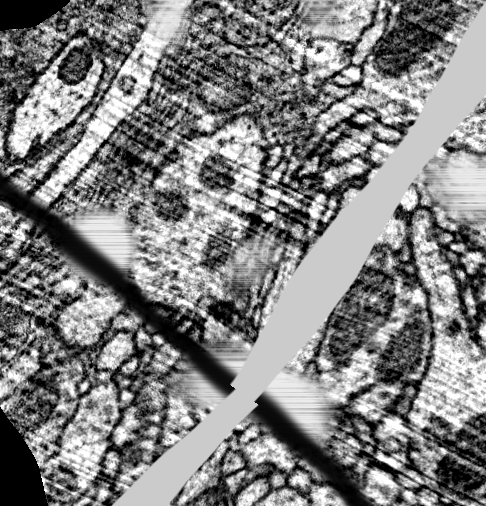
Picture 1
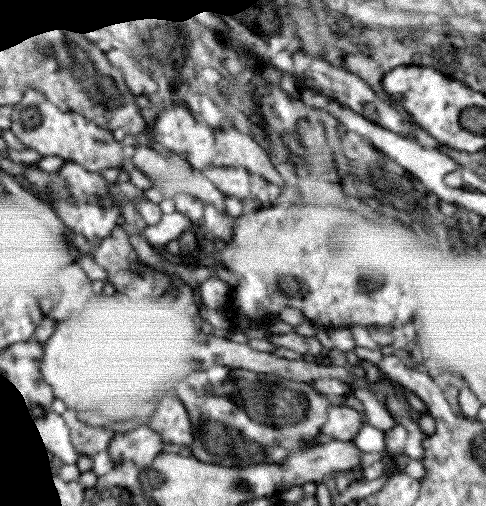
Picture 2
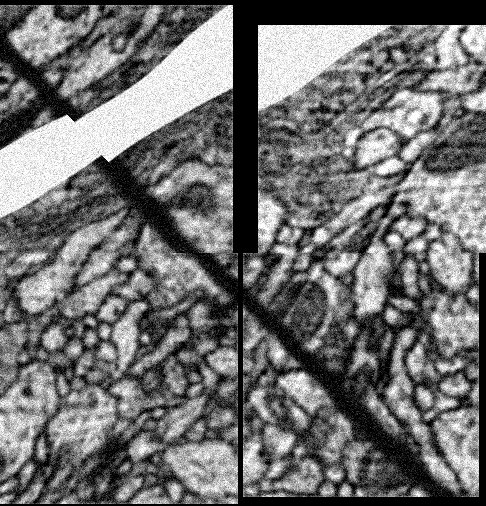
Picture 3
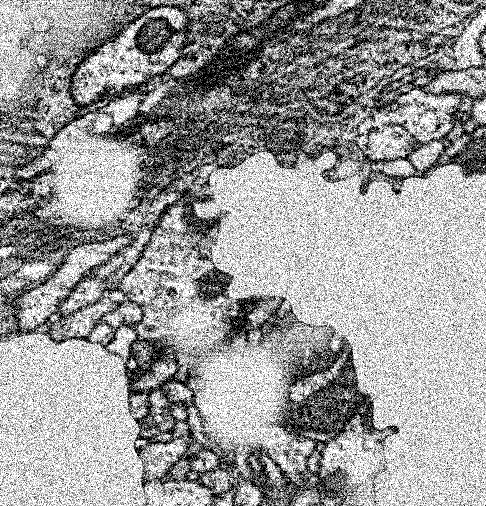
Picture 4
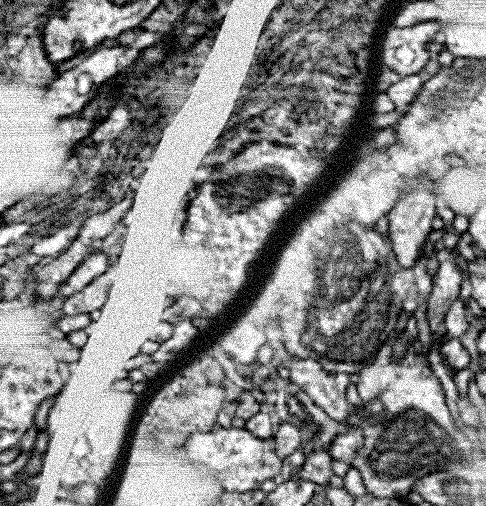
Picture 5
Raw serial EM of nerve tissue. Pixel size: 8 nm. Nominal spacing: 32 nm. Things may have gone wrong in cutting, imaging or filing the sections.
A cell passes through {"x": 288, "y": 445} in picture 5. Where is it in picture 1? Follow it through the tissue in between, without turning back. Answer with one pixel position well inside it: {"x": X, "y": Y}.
{"x": 346, "y": 448}

